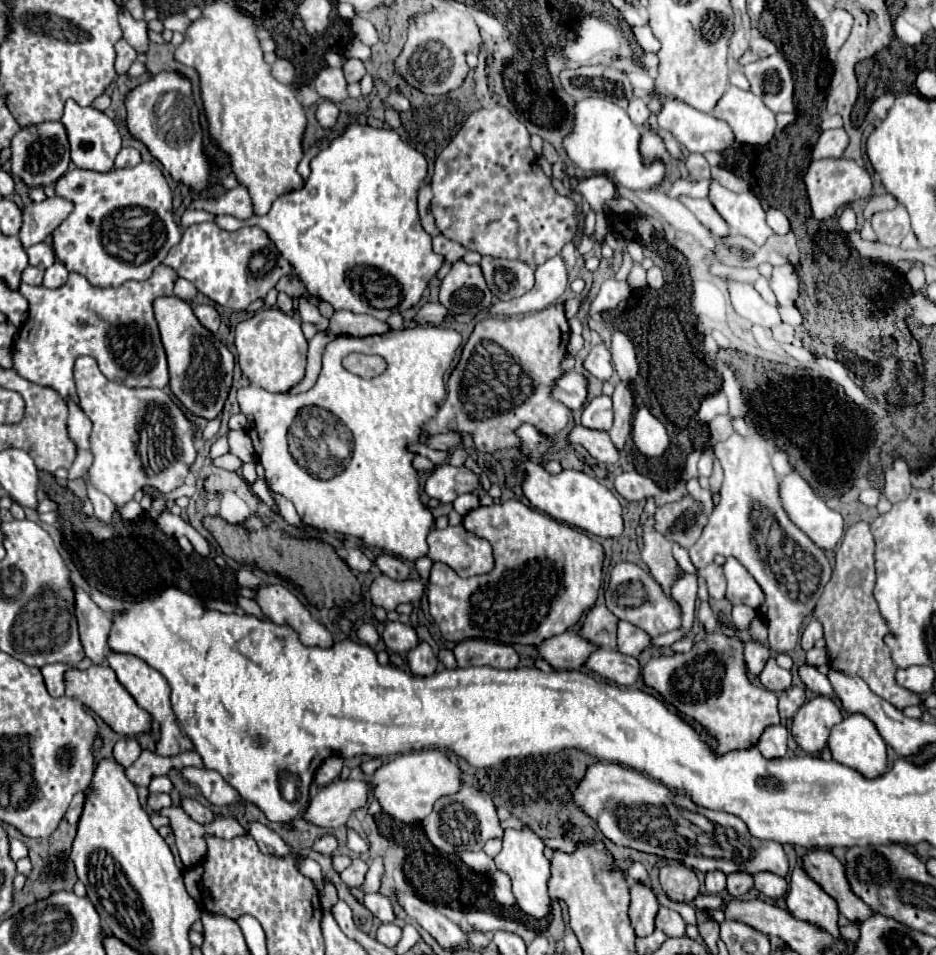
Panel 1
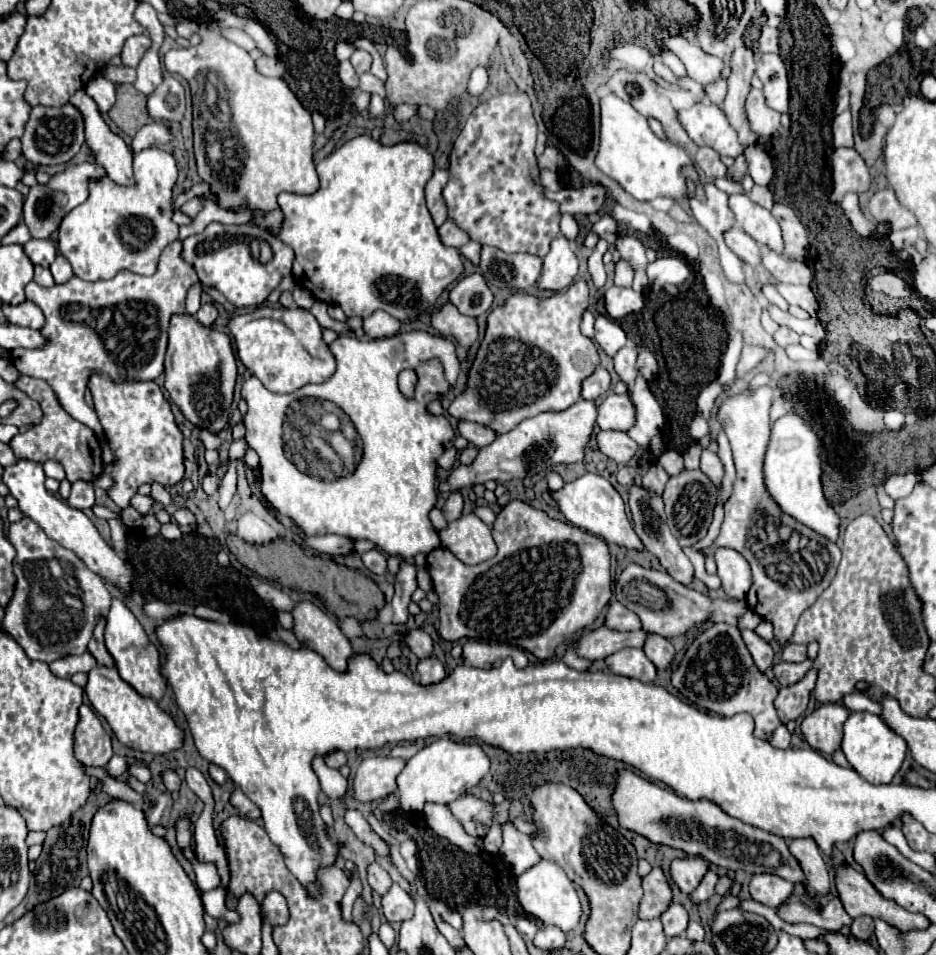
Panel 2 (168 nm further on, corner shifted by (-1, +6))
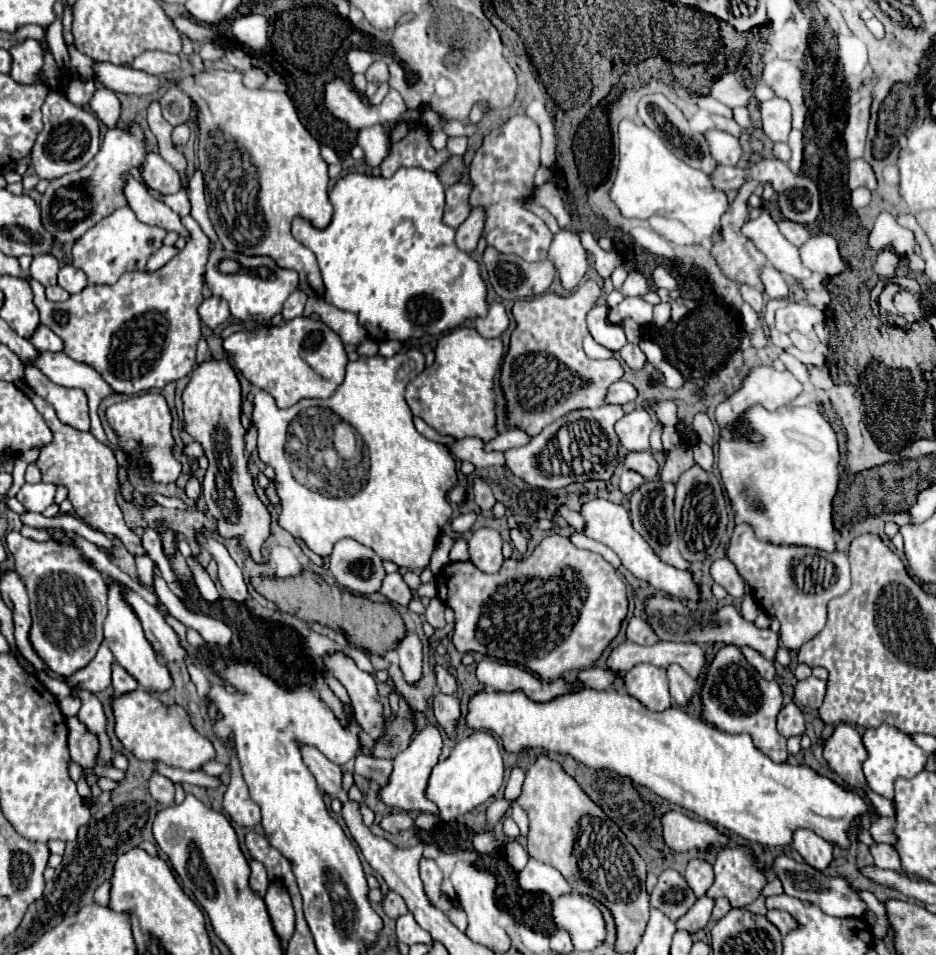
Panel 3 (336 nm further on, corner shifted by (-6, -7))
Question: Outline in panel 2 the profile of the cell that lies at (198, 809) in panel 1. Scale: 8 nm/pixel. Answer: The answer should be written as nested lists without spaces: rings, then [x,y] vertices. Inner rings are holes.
[[[166,769],[162,773],[162,781],[164,781],[164,785],[166,785],[168,791],[178,791],[180,789],[180,777],[174,771],[170,771],[170,769]]]

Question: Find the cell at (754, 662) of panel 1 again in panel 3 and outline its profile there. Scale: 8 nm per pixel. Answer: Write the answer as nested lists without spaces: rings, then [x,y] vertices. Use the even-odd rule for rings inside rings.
[[[749,646],[741,648],[741,652],[743,652],[745,658],[749,660],[749,664],[751,664],[765,680],[773,680],[773,678],[775,678],[775,664],[773,664],[773,660],[767,660],[761,652],[757,652],[757,650],[749,648]]]

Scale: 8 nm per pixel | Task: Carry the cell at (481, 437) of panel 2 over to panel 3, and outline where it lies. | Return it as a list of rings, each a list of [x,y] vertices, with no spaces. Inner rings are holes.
[[[507,430],[507,432],[501,432],[499,436],[491,438],[489,442],[485,442],[485,452],[493,452],[493,450],[509,450],[509,448],[519,448],[523,444],[529,442],[529,436],[521,430]]]

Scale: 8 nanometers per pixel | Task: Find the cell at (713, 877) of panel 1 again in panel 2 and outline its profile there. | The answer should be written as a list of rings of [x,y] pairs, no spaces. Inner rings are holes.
[[[710,869],[710,871],[704,875],[704,879],[700,881],[700,885],[692,891],[690,901],[692,901],[694,905],[700,905],[700,903],[708,901],[708,899],[714,895],[714,885],[716,885],[716,881],[718,881],[718,875],[716,875],[716,871]]]

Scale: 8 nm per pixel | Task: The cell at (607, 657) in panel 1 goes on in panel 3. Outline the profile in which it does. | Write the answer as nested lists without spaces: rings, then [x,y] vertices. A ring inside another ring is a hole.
[[[637,664],[625,674],[625,690],[649,710],[661,712],[671,706],[667,676],[663,668],[653,664]]]

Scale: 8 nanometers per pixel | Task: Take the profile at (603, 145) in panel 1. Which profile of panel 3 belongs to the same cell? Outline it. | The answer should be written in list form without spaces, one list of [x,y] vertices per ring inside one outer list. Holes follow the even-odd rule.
[[[627,118],[619,122],[619,166],[609,196],[627,218],[659,214],[683,222],[695,232],[695,242],[705,242],[717,234],[719,218],[729,204],[725,192],[715,190],[705,172],[687,166],[645,124]]]

